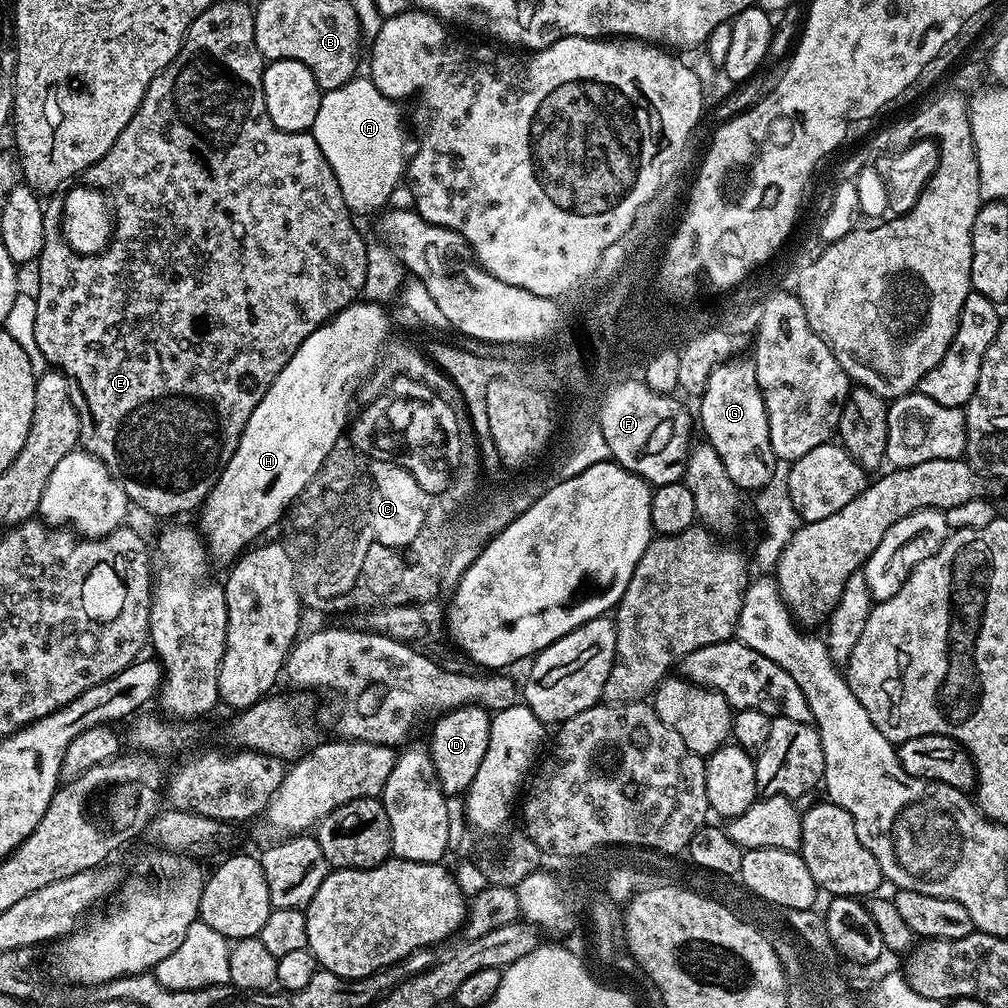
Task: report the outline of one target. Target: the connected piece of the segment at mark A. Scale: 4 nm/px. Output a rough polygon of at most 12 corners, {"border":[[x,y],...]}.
{"border":[[362,76],[321,95],[310,131],[355,215],[405,177],[399,108]]}

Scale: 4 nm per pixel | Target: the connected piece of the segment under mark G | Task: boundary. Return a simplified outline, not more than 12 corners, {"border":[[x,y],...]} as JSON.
{"border":[[751,359],[725,360],[698,424],[737,489],[759,490],[777,459]]}

